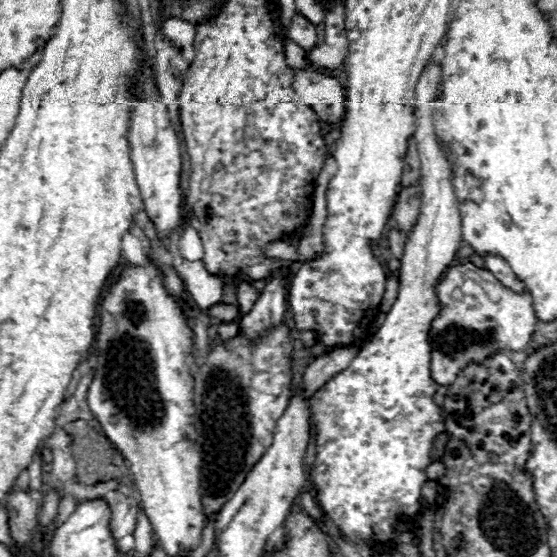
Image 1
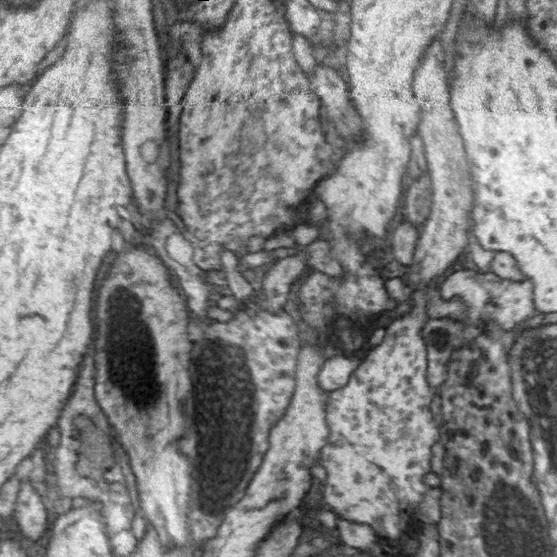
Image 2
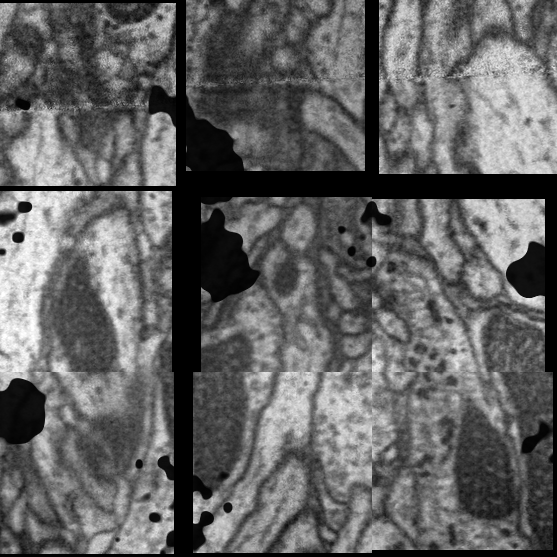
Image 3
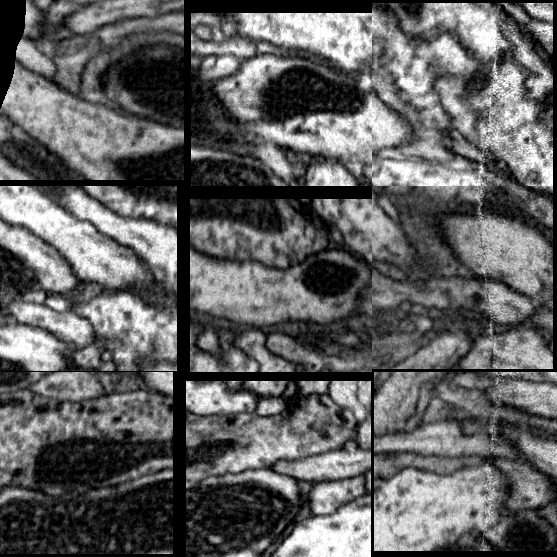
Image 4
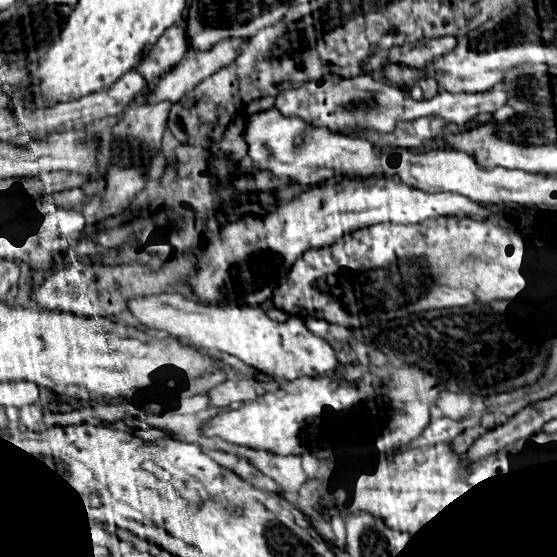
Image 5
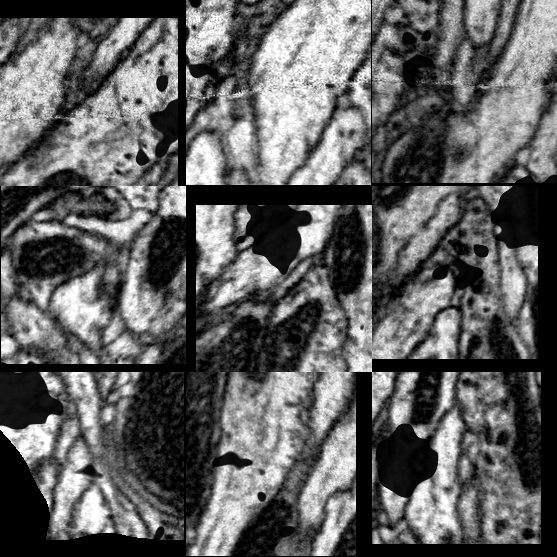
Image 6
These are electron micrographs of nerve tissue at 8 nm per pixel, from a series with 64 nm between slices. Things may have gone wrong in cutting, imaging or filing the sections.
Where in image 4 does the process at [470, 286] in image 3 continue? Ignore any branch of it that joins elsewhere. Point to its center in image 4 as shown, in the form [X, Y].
[327, 499]

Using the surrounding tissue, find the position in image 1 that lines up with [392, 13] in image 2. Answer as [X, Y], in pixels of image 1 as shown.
[392, 19]

